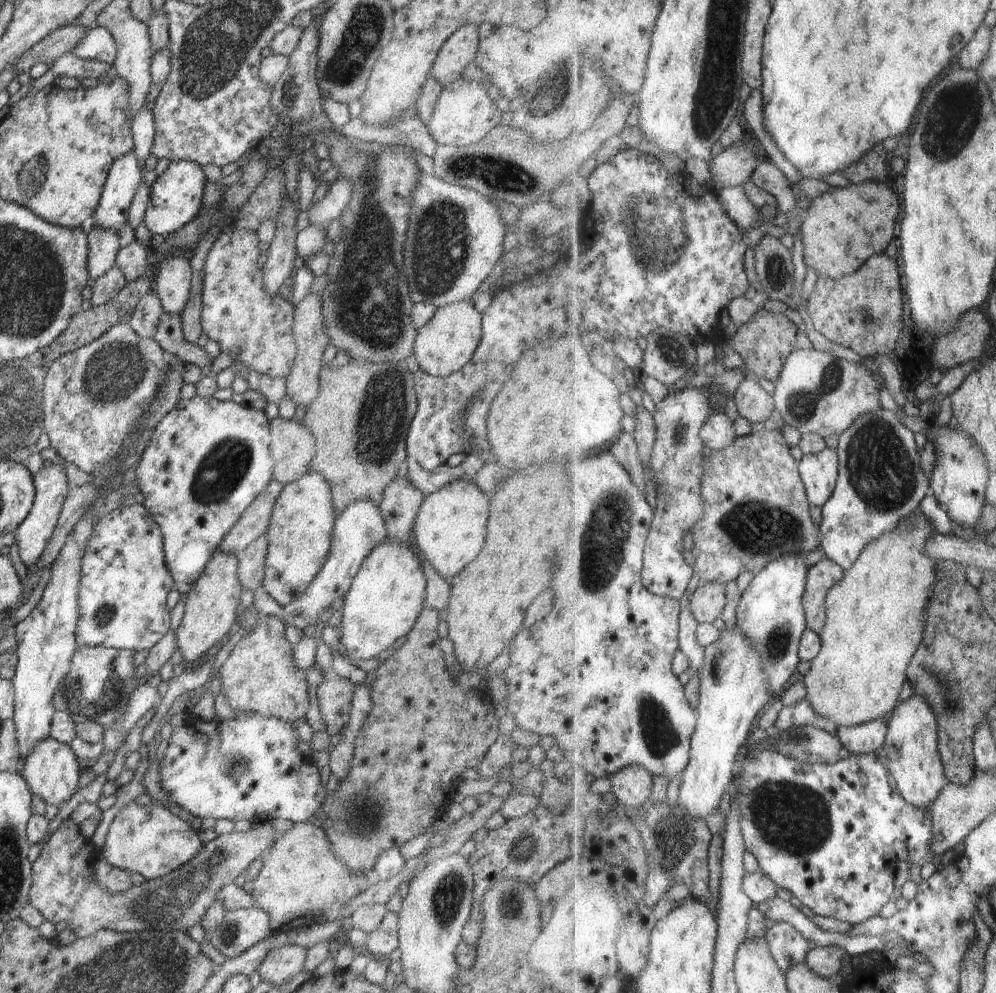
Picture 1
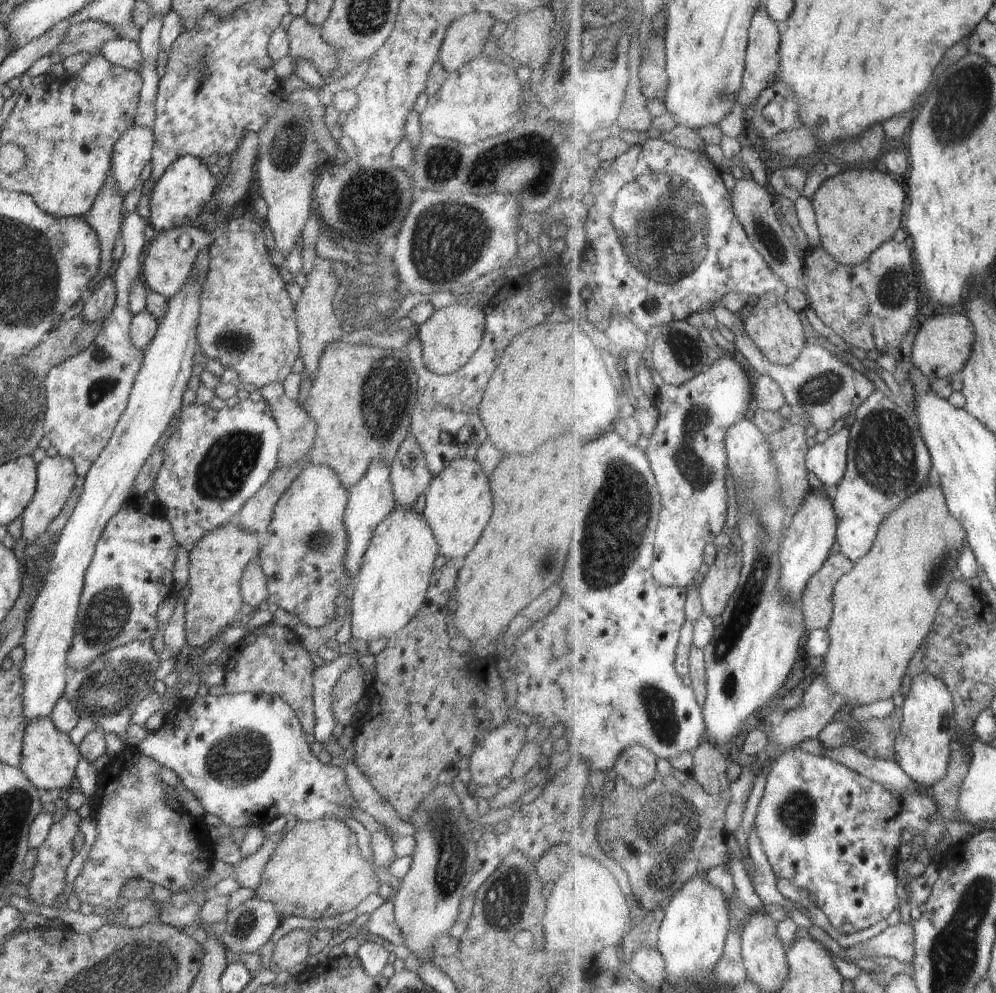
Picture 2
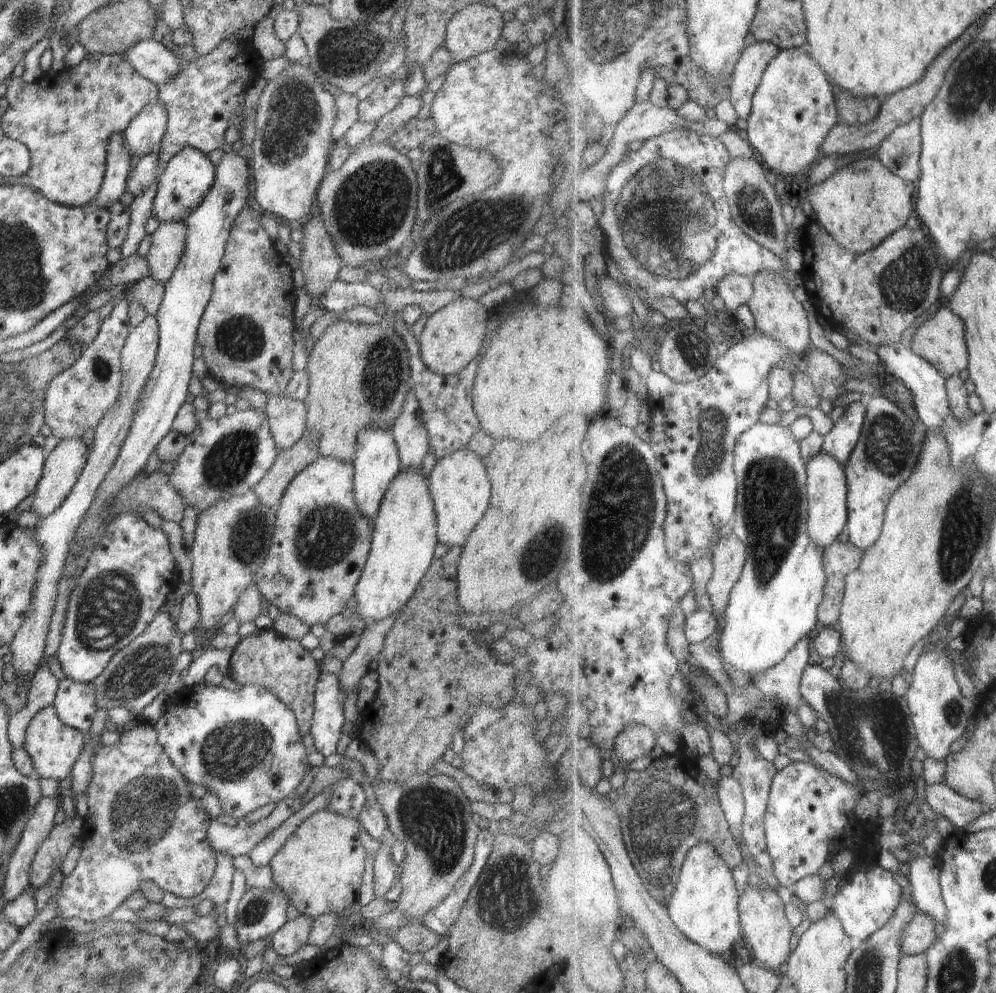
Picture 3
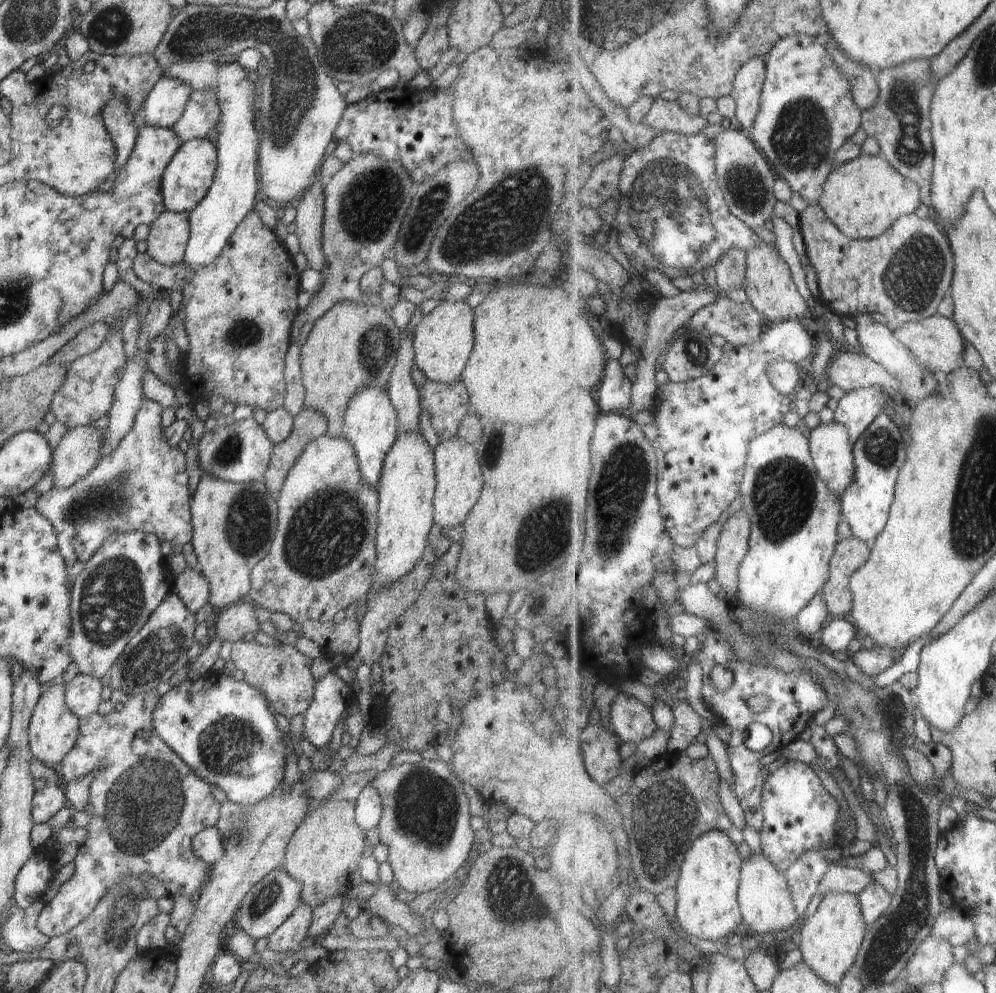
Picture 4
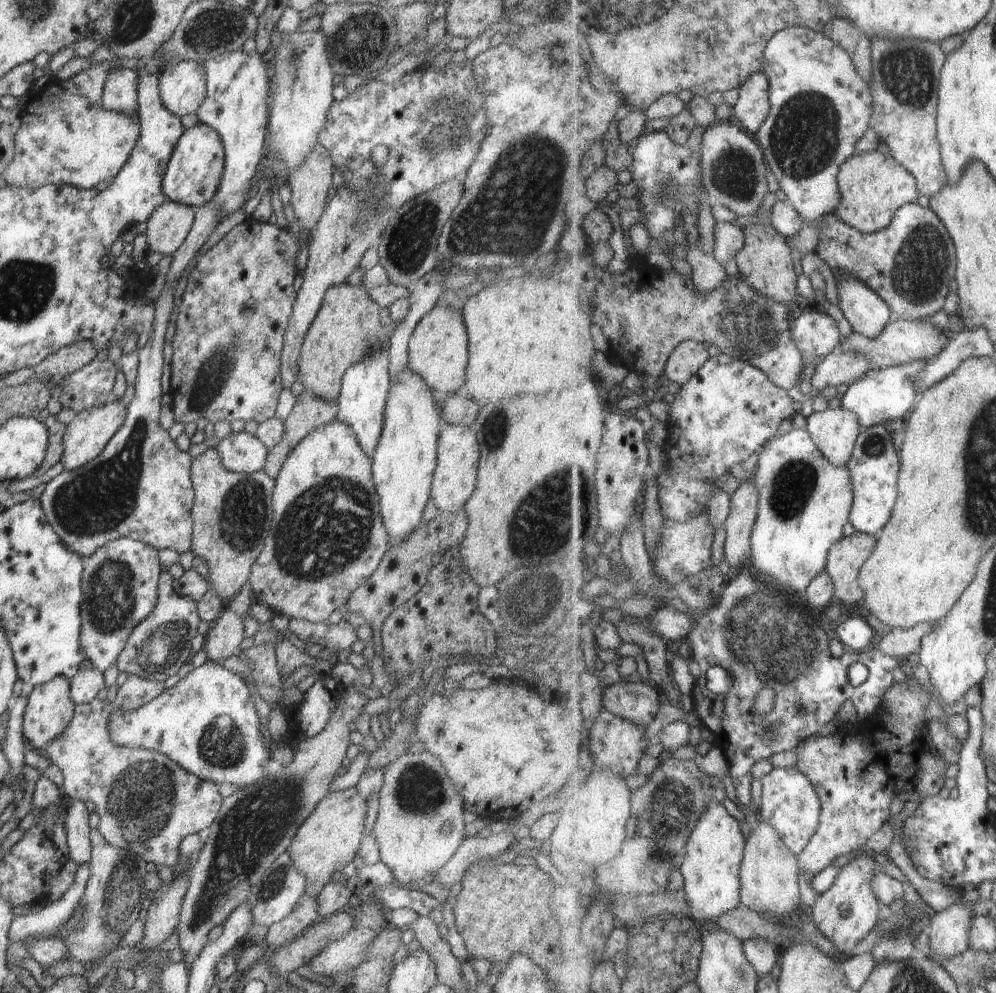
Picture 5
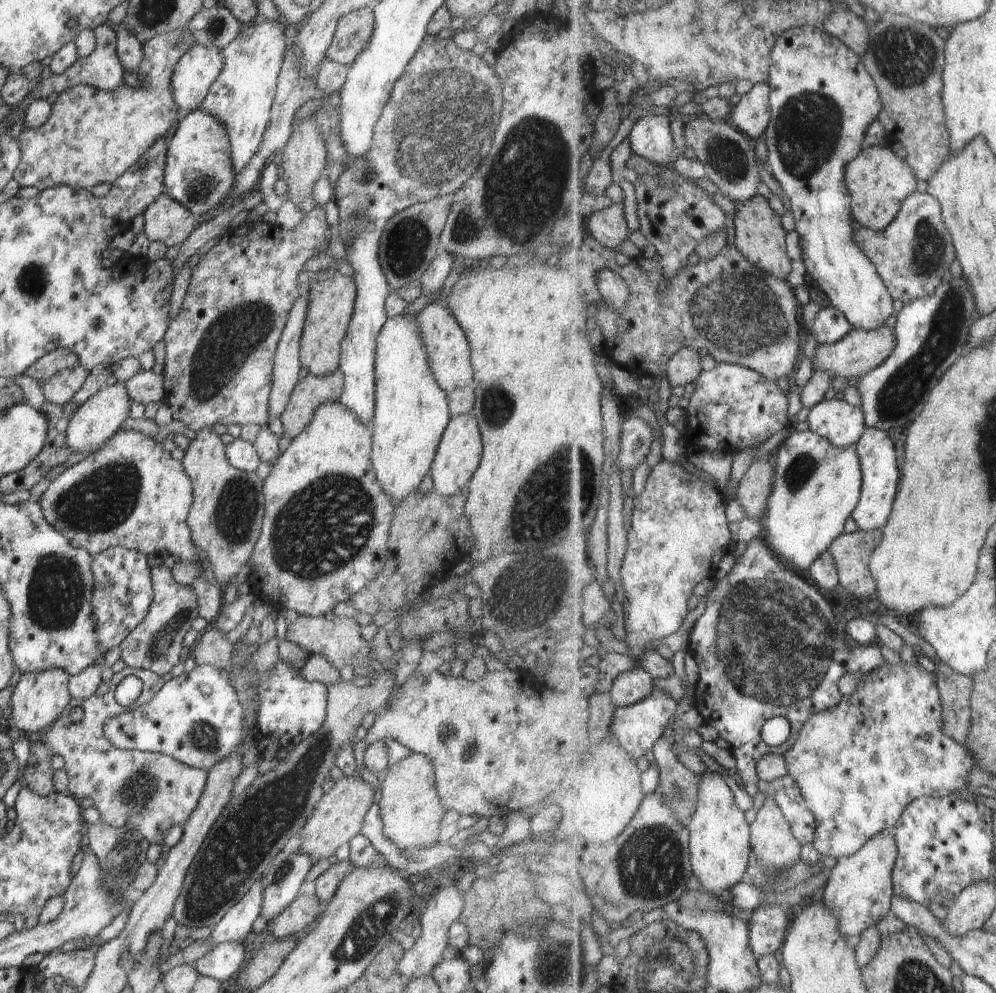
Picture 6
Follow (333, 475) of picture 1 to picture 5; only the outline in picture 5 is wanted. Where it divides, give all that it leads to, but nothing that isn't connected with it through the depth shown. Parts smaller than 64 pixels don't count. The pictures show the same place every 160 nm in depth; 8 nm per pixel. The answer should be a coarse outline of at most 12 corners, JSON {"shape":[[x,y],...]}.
{"shape":[[360,287],[328,288],[301,346],[306,391],[336,401],[345,370],[395,324]]}

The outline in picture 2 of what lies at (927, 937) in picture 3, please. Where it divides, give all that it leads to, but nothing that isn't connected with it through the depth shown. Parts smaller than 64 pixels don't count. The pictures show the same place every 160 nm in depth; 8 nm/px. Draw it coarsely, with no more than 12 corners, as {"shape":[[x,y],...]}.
{"shape":[[913,923],[889,926],[870,940],[847,948],[848,962],[894,957],[913,964]]}

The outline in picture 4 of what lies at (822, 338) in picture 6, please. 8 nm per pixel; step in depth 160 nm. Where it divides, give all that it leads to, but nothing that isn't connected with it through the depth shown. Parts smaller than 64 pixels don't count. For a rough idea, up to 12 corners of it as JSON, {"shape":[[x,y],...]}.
{"shape":[[770,323],[706,376],[661,386],[659,497],[696,547],[743,488],[751,441],[793,396],[776,359],[814,358]]}

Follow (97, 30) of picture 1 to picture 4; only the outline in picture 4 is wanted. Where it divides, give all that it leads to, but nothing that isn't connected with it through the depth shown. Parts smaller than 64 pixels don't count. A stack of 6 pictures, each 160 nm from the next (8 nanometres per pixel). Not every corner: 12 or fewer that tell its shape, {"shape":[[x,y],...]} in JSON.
{"shape":[[232,58],[162,69],[215,92],[217,167],[182,267],[213,263],[259,197],[259,88]]}

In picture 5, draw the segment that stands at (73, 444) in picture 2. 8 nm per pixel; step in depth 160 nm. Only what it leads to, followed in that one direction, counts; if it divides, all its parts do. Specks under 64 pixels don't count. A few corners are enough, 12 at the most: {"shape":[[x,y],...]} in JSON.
{"shape":[[94,360],[61,377],[61,405],[79,413],[112,402],[118,370]]}

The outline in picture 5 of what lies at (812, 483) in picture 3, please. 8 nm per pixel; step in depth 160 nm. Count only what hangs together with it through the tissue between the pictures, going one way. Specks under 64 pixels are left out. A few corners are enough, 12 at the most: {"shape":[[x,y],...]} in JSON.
{"shape":[[842,406],[814,412],[807,428],[821,451],[849,466],[864,430]]}

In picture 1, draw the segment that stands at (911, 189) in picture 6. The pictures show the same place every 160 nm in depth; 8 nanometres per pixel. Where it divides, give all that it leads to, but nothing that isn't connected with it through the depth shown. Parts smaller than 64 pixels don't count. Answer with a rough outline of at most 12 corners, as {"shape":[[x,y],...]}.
{"shape":[[884,182],[807,205],[804,262],[840,280],[886,252],[902,204]]}

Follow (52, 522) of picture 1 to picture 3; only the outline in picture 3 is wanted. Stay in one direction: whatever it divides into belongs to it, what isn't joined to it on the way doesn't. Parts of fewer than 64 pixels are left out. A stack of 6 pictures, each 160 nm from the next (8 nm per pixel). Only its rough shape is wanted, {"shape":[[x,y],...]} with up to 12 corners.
{"shape":[[64,439],[46,454],[31,506],[51,515],[89,456],[86,440]]}

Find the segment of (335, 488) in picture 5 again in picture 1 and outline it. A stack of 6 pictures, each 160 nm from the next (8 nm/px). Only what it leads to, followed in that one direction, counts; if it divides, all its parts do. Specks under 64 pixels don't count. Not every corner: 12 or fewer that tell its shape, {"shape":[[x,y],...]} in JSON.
{"shape":[[310,470],[284,485],[262,580],[281,606],[330,550],[330,486]]}

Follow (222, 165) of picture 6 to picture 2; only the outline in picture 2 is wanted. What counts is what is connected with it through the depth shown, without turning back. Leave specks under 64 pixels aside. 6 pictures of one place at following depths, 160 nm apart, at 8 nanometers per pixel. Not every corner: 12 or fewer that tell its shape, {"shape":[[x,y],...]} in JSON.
{"shape":[[172,161],[154,181],[157,231],[197,224],[218,186],[205,162]]}

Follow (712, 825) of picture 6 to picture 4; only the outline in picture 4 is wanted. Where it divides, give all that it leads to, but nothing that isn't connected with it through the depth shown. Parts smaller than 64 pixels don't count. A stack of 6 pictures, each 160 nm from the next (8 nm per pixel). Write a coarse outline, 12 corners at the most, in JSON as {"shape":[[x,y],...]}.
{"shape":[[704,833],[681,868],[677,924],[732,937],[744,916],[742,854]]}

